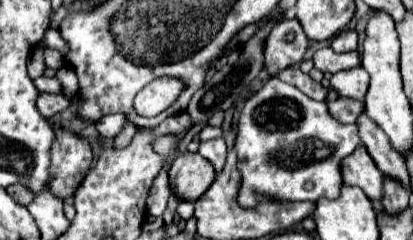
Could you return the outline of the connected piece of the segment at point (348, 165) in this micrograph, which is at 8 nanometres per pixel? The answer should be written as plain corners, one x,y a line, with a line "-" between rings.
361,146
357,148
351,156
347,156
341,162
341,172
343,172
343,182
349,186
359,186
369,200
379,200
383,194
383,172
373,164
371,156
367,150

